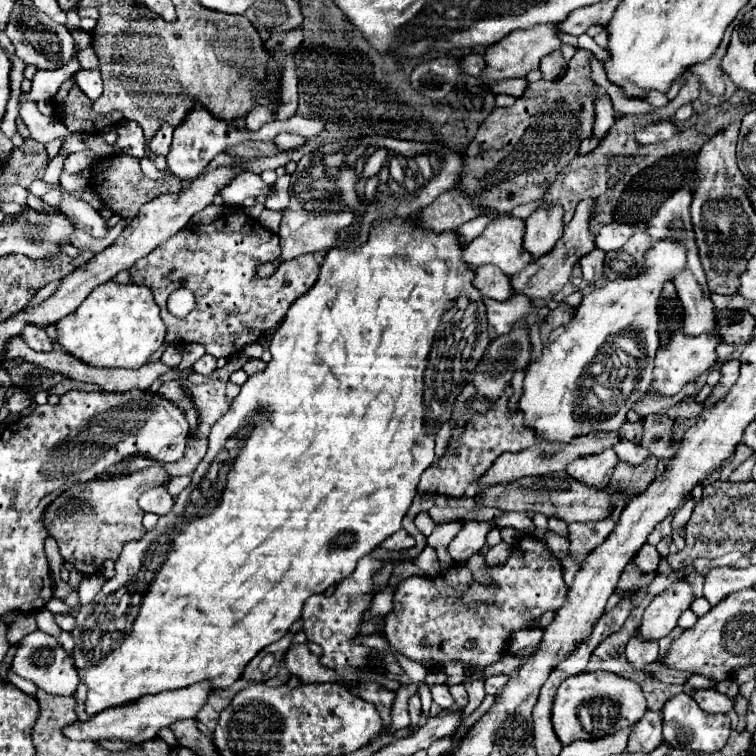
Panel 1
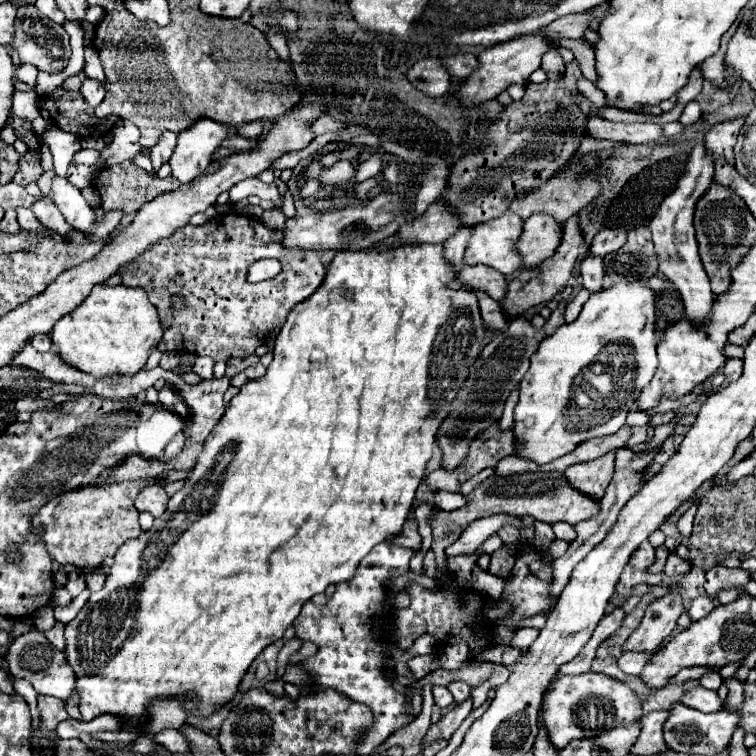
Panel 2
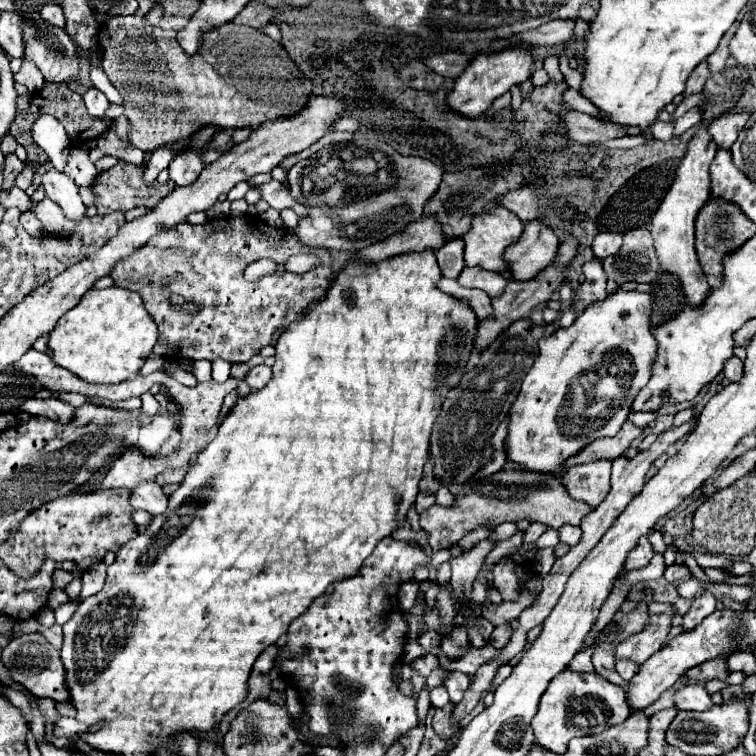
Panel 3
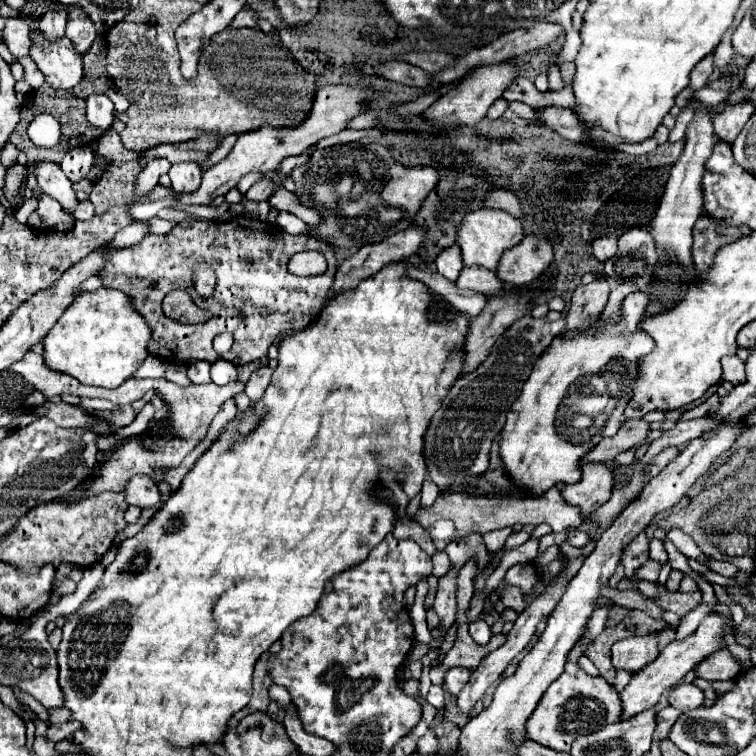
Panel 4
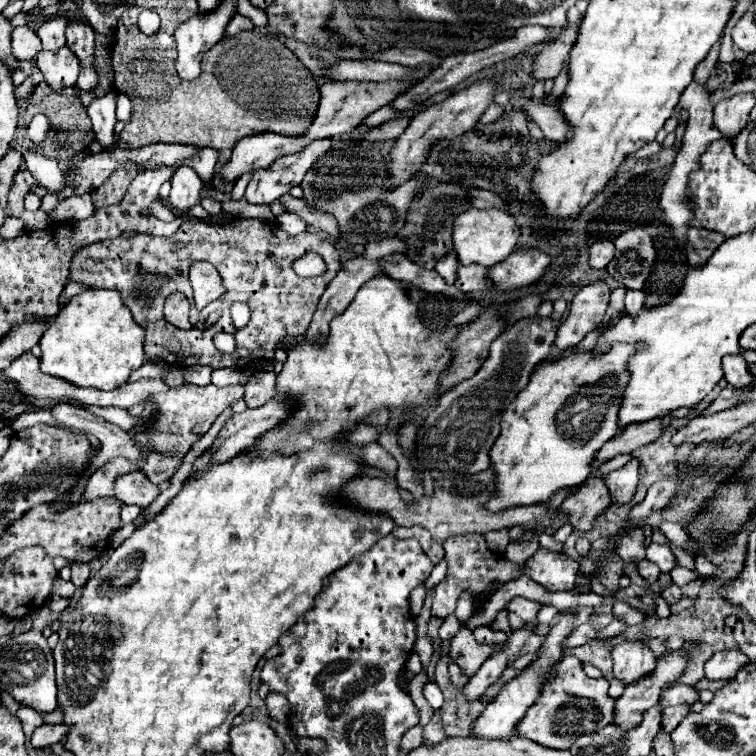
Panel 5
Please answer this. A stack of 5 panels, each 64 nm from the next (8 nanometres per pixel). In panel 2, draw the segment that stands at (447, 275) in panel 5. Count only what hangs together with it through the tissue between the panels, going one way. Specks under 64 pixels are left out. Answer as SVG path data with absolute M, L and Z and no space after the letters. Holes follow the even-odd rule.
M460 228L454 236L450 236L444 242L444 260L452 266L454 272L460 272L464 268L464 250L470 234L472 234L472 228Z

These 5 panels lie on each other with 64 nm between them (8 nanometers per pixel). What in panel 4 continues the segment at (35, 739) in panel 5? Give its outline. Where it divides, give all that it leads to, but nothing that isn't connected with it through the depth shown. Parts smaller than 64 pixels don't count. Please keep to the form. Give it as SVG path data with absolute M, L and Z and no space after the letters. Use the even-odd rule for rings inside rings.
M64 722L64 724L50 724L46 730L46 740L50 742L60 742L60 740L68 740L76 730L80 728L78 722Z

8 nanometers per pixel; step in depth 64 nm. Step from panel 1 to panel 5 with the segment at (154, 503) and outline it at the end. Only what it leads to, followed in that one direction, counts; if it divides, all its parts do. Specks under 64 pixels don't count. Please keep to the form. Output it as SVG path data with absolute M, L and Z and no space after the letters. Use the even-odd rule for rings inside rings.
M140 470L118 476L114 482L114 496L122 504L136 504L140 508L146 508L156 500L158 494L158 486L152 484L148 476L144 476L144 472Z

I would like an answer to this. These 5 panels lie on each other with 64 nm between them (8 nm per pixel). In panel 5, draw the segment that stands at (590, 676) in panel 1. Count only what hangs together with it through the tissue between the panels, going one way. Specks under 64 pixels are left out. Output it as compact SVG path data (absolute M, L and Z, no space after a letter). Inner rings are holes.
M564 656L560 664L556 664L556 676L542 686L540 700L528 708L516 726L518 736L524 736L540 746L568 750L576 738L576 734L594 734L600 728L608 726L614 716L614 700L608 696L608 680L592 680L584 674L582 664L574 656Z

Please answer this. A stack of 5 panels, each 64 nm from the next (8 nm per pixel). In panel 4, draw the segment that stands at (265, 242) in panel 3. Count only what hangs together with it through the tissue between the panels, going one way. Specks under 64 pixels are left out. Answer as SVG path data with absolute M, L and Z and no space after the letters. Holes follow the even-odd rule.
M236 216L228 222L184 220L176 224L170 234L148 234L136 248L116 248L116 252L108 252L104 268L96 272L106 288L122 290L132 300L136 312L144 316L146 324L152 328L152 340L148 342L148 352L152 356L176 364L194 364L200 360L212 364L216 360L228 360L236 366L264 358L278 336L306 328L324 304L334 274L336 256L328 242L308 234L290 236L276 224L250 216ZM304 250L318 250L324 254L328 262L326 274L300 278L288 272L288 260ZM198 262L210 264L218 276L216 292L208 300L200 300L192 286L192 266ZM170 290L186 290L198 308L212 312L212 318L196 326L184 326L166 318L162 300ZM220 332L230 332L234 336L234 346L226 354L216 354L212 348L212 338Z

